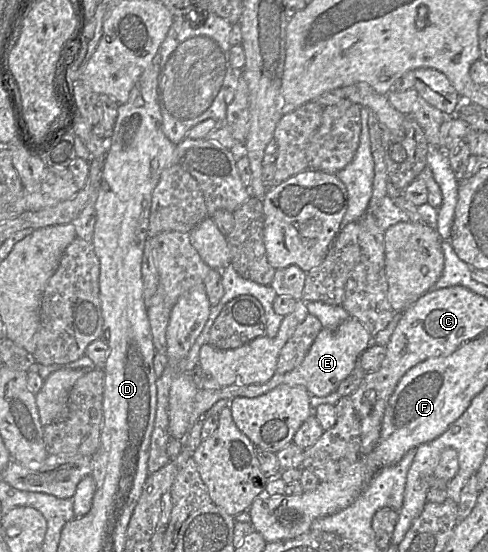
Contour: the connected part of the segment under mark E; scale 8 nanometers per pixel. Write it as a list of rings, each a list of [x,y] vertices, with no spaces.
[[[349,317],[336,329],[322,328],[303,362],[290,372],[284,374],[276,373],[264,384],[229,385],[216,390],[199,389],[195,397],[193,413],[190,417],[190,428],[221,399],[231,400],[236,397],[257,397],[282,384],[302,386],[311,395],[325,397],[336,391],[339,384],[351,373],[357,363],[359,363],[360,355],[371,344],[371,334],[360,321],[353,317]]]

